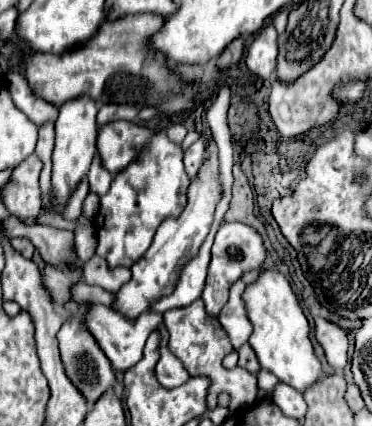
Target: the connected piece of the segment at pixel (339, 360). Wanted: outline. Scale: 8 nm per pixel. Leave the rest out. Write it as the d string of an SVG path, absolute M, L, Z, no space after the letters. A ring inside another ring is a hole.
M315 318L315 338L323 346L327 362L335 368L335 372L343 372L347 364L347 332L337 324Z

